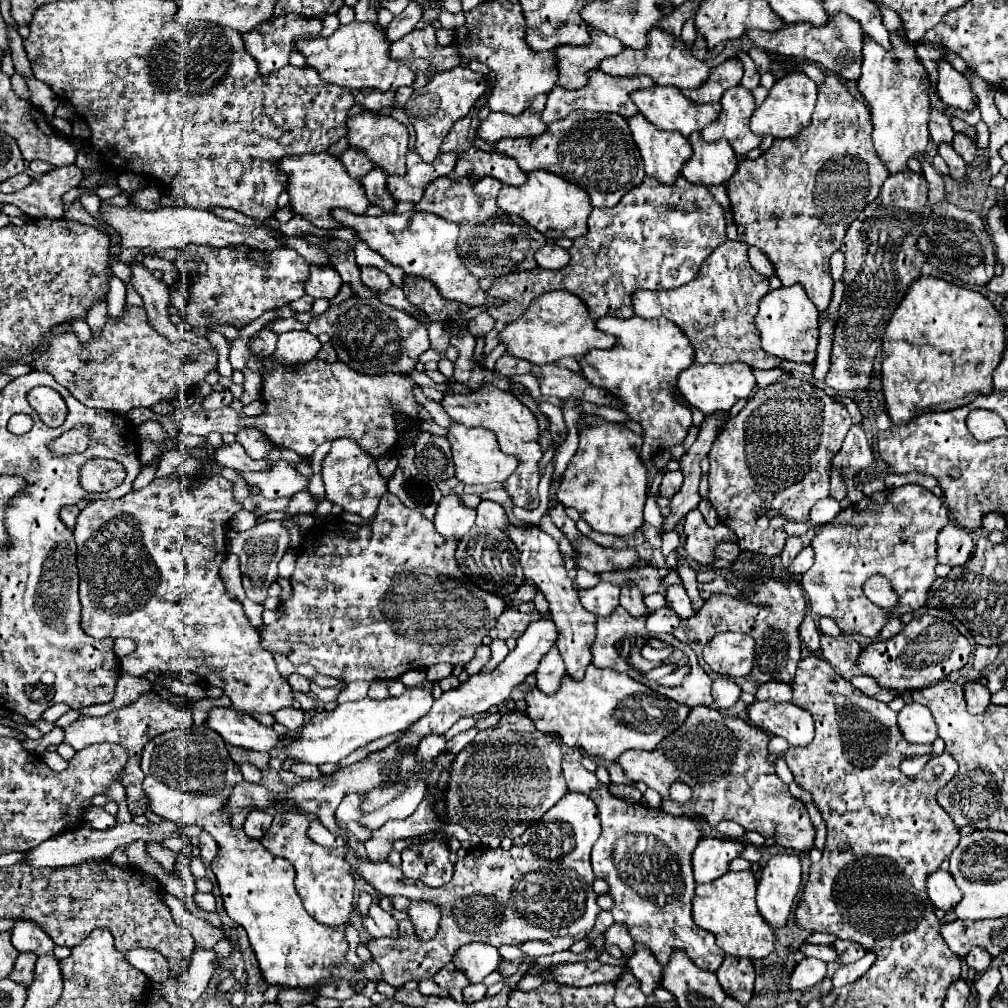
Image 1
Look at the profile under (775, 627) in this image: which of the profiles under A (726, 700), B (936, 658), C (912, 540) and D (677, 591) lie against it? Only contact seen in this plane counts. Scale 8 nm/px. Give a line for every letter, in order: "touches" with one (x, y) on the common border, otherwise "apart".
A: touches (737, 685)
B: apart
C: touches (805, 597)
D: touches (690, 616)

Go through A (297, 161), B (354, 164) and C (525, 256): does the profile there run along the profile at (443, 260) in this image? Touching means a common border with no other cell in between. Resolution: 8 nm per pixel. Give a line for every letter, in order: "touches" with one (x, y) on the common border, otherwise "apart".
A: touches (344, 209)
B: apart
C: touches (457, 239)

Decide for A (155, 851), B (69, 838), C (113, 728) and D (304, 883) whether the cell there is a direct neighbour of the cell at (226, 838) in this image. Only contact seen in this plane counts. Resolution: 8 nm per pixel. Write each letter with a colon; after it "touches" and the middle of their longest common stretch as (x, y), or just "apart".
A: apart
B: touches (174, 820)
C: touches (141, 757)
D: touches (296, 890)

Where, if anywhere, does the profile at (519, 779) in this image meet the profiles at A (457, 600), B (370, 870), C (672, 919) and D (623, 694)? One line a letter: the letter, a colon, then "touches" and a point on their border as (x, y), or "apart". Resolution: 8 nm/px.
A: apart
B: touches (541, 817)
C: touches (563, 776)
D: touches (538, 728)

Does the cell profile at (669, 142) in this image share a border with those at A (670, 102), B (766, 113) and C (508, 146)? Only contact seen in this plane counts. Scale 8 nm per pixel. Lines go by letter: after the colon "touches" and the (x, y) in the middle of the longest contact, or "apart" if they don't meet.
A: touches (660, 128)
B: apart
C: touches (637, 147)

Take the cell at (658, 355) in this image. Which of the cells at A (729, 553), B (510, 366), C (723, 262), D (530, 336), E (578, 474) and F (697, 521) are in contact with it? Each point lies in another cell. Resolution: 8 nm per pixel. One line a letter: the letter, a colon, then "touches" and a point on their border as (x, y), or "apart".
A: apart
B: apart
C: touches (675, 324)
D: touches (602, 348)
E: touches (640, 451)
F: apart

